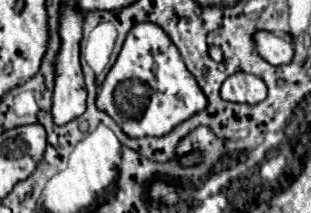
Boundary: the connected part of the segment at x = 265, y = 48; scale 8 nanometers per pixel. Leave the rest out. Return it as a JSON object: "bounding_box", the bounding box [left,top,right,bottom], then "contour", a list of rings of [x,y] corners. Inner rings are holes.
{"bounding_box":[254,32,294,66],"contour":[[[256,32],[254,34],[256,40],[256,50],[258,54],[272,66],[282,66],[282,64],[290,64],[294,58],[294,48],[288,40],[284,40],[282,36],[276,36],[272,32]]]}

